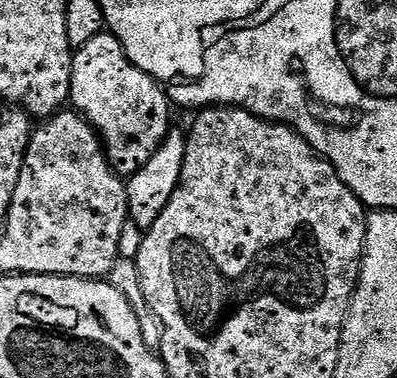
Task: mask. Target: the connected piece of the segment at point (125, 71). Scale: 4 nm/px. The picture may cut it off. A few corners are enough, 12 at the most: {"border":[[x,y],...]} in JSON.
{"border":[[107,31],[73,52],[70,105],[113,170],[146,167],[165,86]]}

